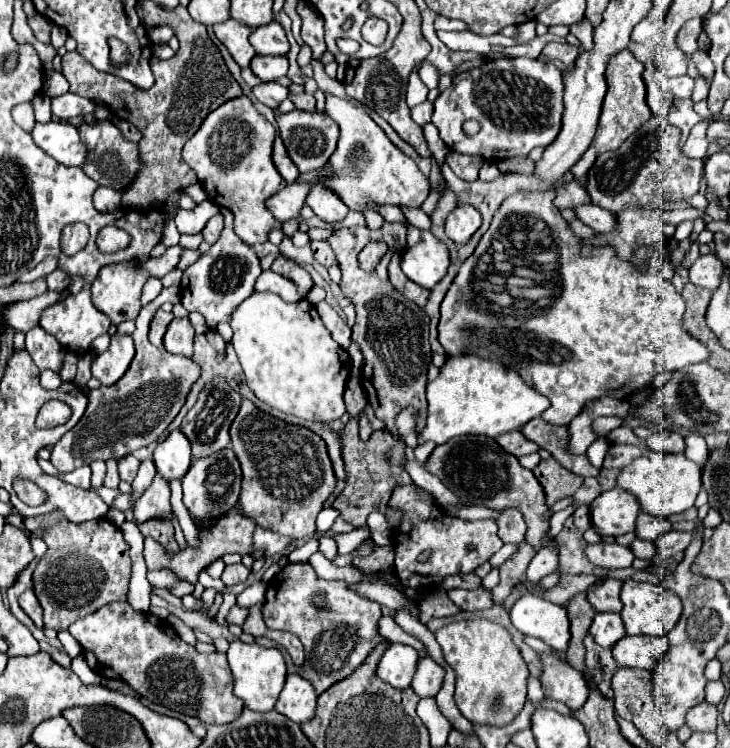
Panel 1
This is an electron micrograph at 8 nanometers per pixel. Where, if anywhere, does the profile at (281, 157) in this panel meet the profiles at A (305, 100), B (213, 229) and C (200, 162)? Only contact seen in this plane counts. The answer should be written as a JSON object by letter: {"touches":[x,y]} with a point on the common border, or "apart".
{"A":"apart","B":"apart","C":{"touches":[275,166]}}

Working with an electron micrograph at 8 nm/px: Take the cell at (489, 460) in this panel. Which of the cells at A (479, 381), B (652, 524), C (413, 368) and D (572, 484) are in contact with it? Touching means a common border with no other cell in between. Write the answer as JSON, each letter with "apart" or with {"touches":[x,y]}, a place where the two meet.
{"A":{"touches":[467,434]},"B":"apart","C":"apart","D":{"touches":[541,487]}}

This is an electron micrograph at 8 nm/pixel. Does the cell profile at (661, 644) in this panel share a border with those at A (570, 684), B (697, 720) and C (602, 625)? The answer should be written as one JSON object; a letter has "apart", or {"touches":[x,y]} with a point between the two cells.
{"A":"apart","B":"apart","C":{"touches":[618,641]}}

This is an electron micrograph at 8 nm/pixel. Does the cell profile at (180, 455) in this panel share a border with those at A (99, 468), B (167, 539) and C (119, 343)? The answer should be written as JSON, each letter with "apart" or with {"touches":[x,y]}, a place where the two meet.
{"A":"apart","B":"apart","C":"apart"}

